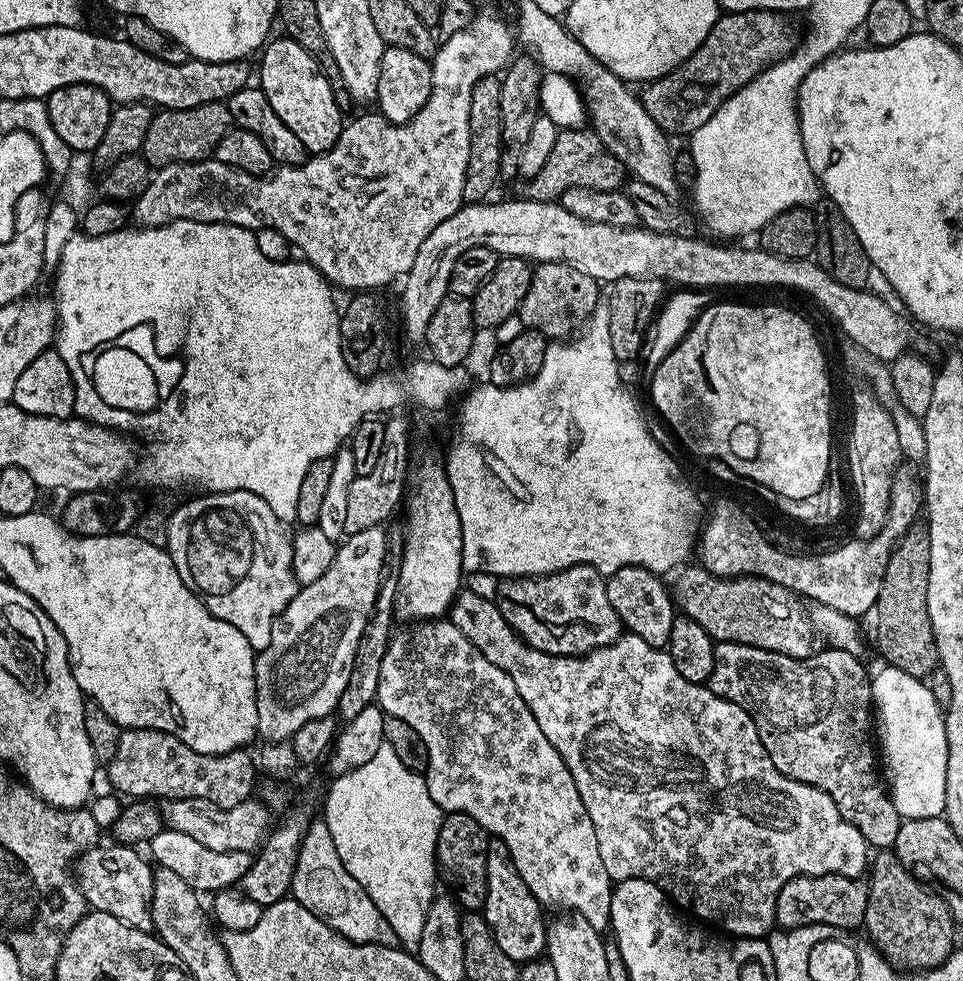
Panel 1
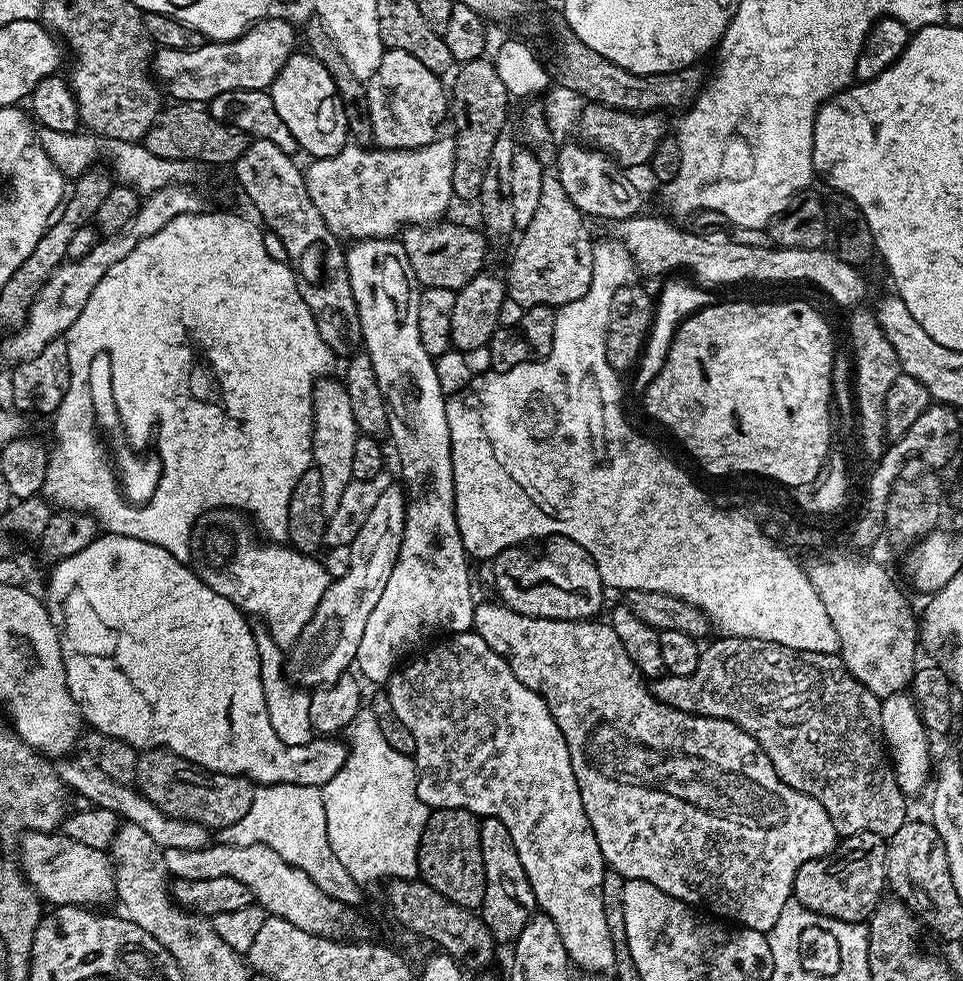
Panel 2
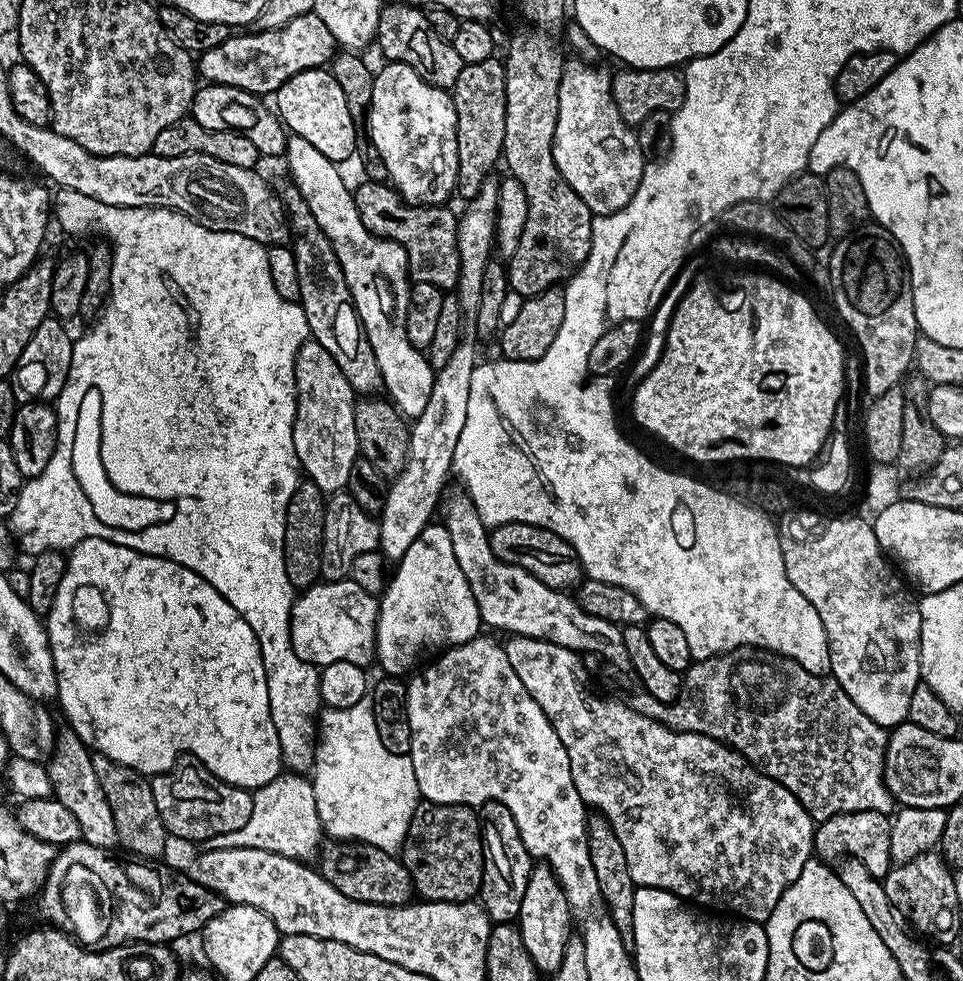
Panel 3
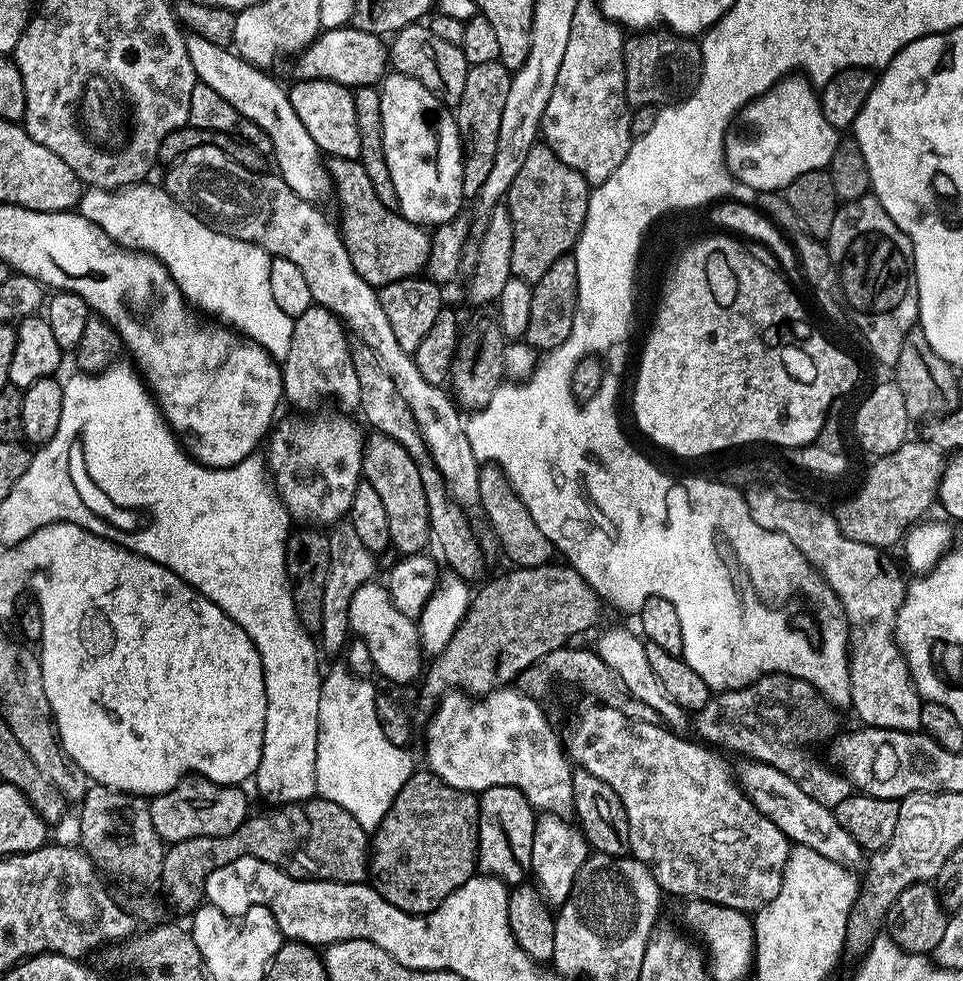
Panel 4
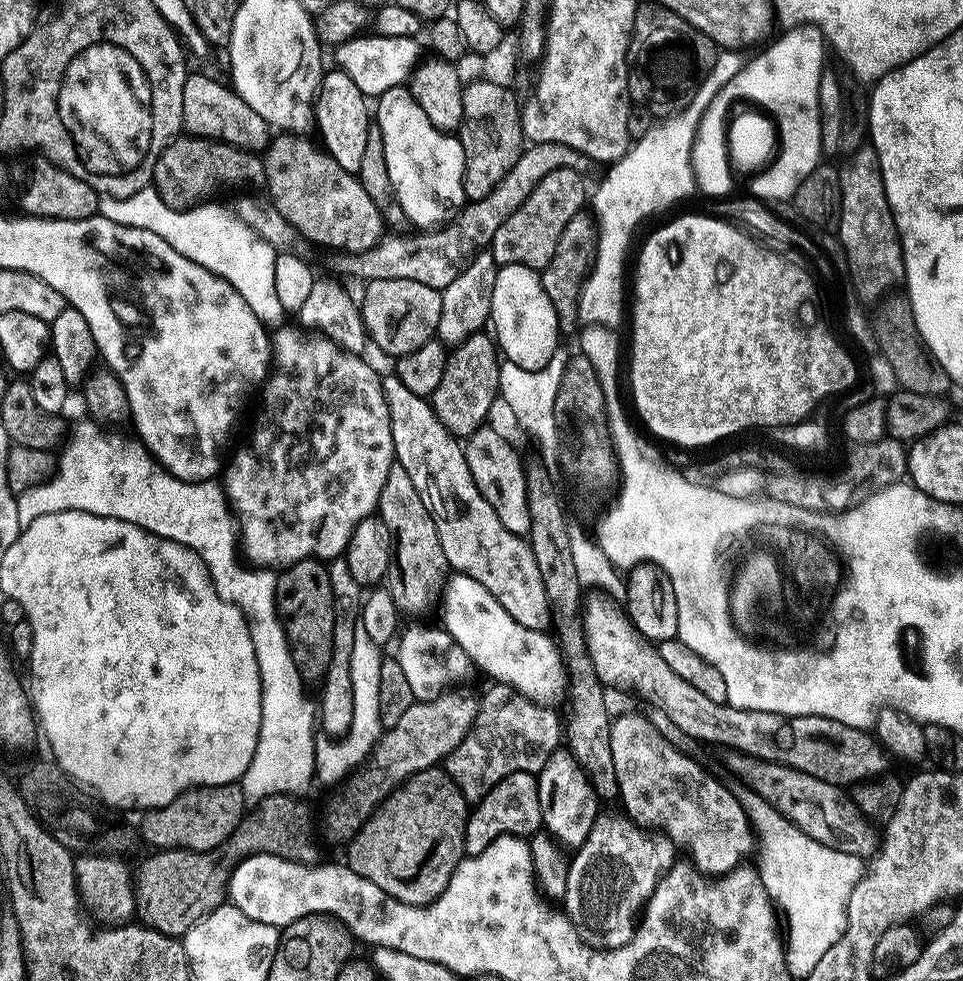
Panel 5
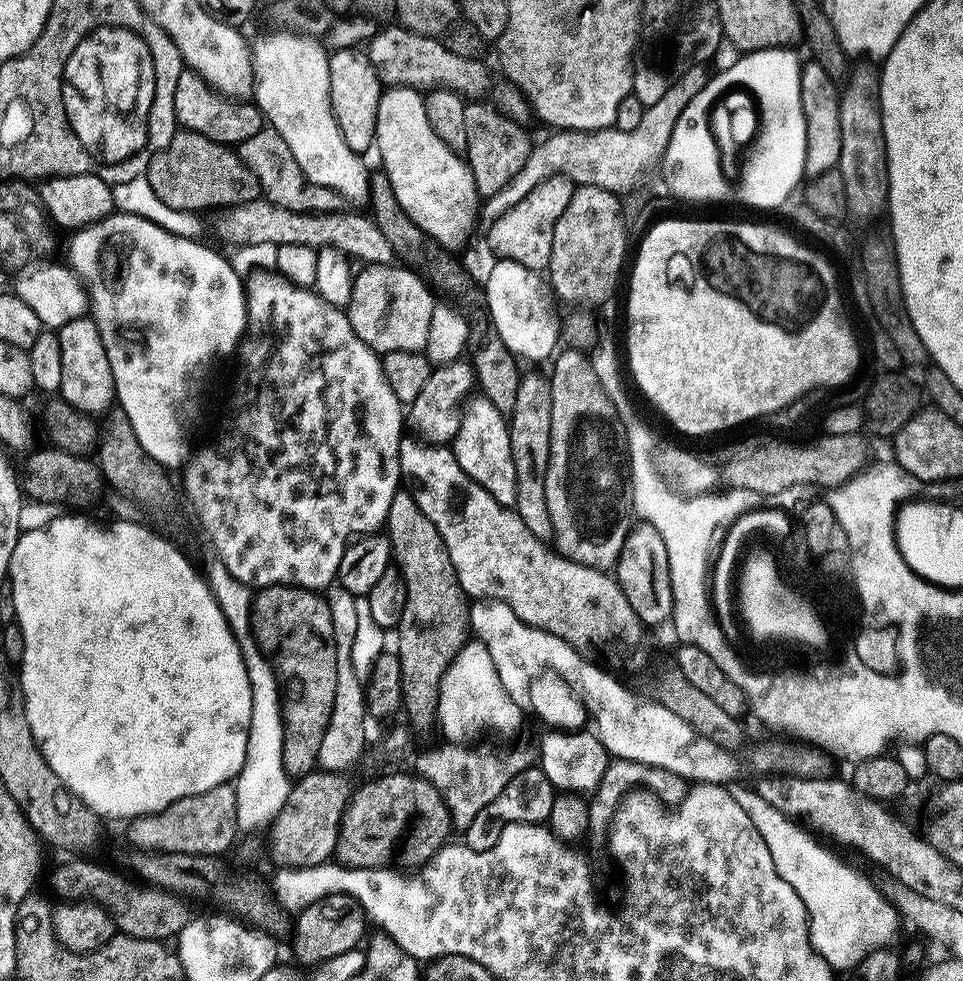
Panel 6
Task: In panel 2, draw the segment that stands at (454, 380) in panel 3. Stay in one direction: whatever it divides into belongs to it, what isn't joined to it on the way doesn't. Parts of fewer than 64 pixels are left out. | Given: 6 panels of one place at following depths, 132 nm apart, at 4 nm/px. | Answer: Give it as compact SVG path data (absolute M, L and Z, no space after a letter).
M400 486L382 490L378 502L374 502L370 518L366 518L362 530L358 530L358 538L354 538L348 549L350 566L346 570L346 576L329 583L322 602L318 602L310 622L306 622L302 634L292 643L287 653L286 671L293 685L304 690L323 688L335 683L353 667L366 622L374 611L378 598L382 598L390 570L394 570L396 565L404 533L405 503L406 493Z

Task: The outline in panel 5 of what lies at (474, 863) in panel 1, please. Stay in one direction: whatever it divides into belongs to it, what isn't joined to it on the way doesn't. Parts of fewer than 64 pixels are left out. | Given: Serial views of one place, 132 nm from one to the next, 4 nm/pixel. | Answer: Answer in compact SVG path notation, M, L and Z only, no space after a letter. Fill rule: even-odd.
M437 766L422 770L421 773L414 774L404 784L394 789L363 821L361 828L350 836L347 841L349 844L346 867L354 874L374 882L378 890L389 894L400 892L396 894L402 904L427 906L436 897L436 888L446 890L454 870L466 855L464 831L468 825L469 811L470 803L443 767ZM440 836L444 836L444 868L439 868L440 876L436 876L436 868L429 869L427 858L430 855L429 849L432 848L432 844L436 844L436 840L440 840Z

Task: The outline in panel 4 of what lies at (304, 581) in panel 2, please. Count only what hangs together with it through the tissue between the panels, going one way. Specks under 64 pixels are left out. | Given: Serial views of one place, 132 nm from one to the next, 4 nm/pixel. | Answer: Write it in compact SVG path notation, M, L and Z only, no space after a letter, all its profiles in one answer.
M369 582L358 586L354 598L350 598L348 626L351 635L365 644L373 660L375 671L385 680L408 684L422 672L422 649L418 624L412 616L396 610L391 595L383 583Z

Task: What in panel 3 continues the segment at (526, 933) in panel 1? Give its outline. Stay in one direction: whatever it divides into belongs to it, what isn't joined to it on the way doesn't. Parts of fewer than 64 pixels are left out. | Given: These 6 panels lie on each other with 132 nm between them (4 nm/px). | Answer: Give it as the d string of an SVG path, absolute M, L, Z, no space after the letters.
M491 800L479 809L478 815L480 831L484 837L484 873L478 900L484 905L489 920L497 924L507 924L520 915L522 897L526 894L526 882L532 873L534 861L518 834L514 814L510 814L506 806Z

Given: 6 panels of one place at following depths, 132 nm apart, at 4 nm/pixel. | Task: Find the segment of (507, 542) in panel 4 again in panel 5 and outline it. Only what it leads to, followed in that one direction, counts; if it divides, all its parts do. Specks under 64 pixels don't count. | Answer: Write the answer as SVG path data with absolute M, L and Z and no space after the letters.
M480 427L473 436L467 437L463 445L464 457L470 466L470 474L486 502L494 508L498 522L516 537L527 537L530 530L530 510L528 509L528 476L520 465L520 460L488 429Z

